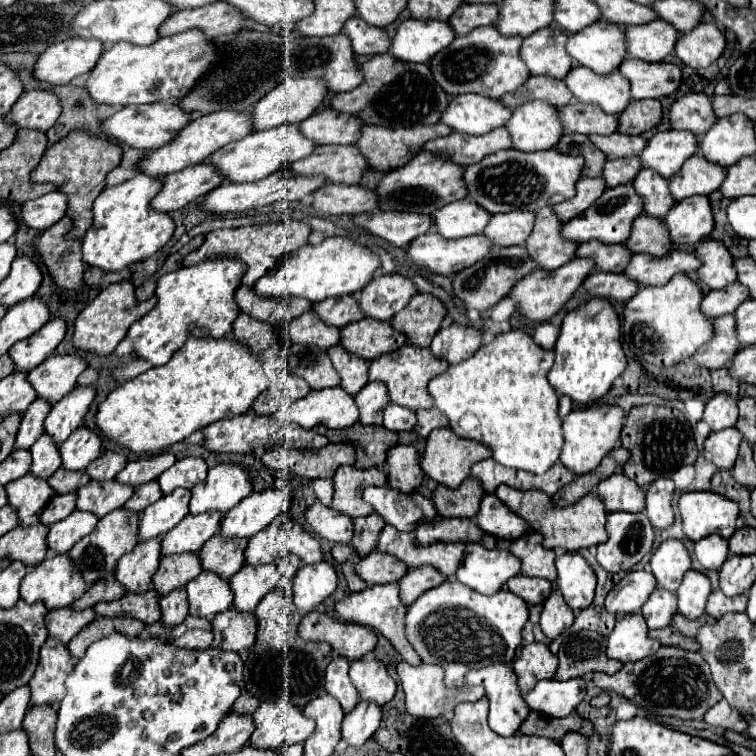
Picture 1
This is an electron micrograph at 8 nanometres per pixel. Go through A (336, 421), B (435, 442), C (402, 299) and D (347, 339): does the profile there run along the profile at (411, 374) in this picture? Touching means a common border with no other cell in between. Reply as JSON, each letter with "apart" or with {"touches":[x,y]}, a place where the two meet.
{"A":"apart","B":"apart","C":"apart","D":{"touches":[388,352]}}

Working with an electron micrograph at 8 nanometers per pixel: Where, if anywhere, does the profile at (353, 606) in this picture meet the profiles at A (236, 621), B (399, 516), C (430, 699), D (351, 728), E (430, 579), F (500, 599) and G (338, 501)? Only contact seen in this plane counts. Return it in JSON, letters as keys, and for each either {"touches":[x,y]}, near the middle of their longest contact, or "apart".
{"A":"apart","B":"apart","C":{"touches":[409,663]},"D":"apart","E":{"touches":[399,596]},"F":{"touches":[407,639]},"G":"apart"}

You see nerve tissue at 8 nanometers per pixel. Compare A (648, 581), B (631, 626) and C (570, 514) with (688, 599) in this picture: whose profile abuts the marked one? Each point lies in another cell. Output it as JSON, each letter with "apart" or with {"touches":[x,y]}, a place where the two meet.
{"A":"apart","B":"apart","C":"apart"}

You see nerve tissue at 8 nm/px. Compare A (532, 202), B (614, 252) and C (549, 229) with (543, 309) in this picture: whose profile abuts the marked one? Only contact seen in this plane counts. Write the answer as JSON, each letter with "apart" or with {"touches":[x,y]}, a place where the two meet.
{"A":"apart","B":{"touches":[587,258]},"C":{"touches":[556,268]}}

